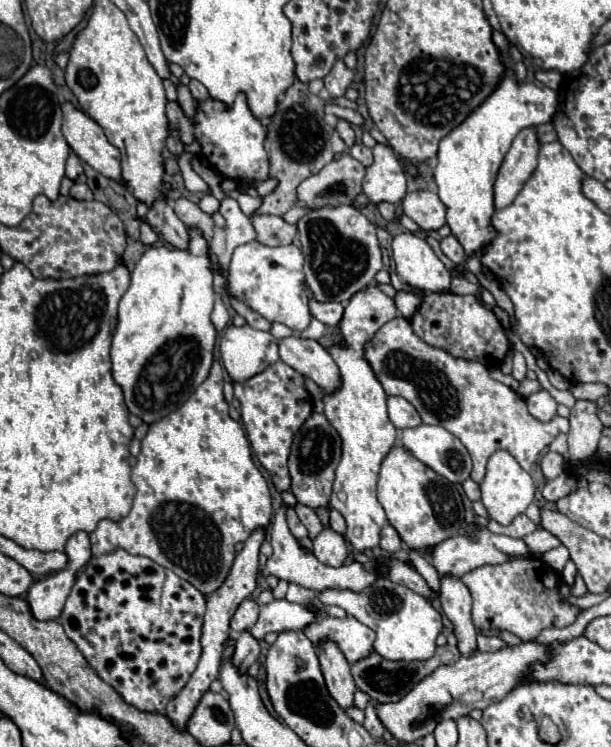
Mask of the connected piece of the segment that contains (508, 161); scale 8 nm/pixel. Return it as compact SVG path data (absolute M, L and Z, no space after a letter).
M526 128L514 138L494 182L496 210L510 206L512 198L516 198L516 194L520 192L520 186L524 186L524 182L532 176L532 170L536 168L538 148L540 142L534 128Z

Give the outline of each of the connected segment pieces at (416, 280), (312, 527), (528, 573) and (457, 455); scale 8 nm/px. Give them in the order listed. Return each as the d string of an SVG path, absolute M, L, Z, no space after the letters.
M412 232L394 236L392 256L398 276L410 286L430 292L450 290L452 276L424 238Z
M296 504L296 506L294 506L294 510L296 510L298 518L302 520L302 524L308 528L310 538L316 538L316 536L324 530L322 520L318 518L318 514L316 514L312 508L308 508L308 506L304 506L304 504Z
M510 558L504 564L486 564L464 574L462 584L472 594L472 620L476 628L500 628L522 640L534 640L544 628L570 626L582 608L570 604L562 594L562 576L556 574L542 558Z
M420 424L416 428L406 428L402 434L402 446L454 484L470 478L472 458L468 450L442 426Z

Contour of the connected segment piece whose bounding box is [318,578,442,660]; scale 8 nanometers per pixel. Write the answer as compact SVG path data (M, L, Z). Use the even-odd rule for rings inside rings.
M388 578L376 580L372 586L354 594L350 590L324 590L318 594L322 604L336 604L344 608L348 614L358 618L362 624L370 626L376 632L374 652L388 660L428 660L436 650L436 636L442 630L440 612L422 598L420 594L412 592L402 584L394 584Z

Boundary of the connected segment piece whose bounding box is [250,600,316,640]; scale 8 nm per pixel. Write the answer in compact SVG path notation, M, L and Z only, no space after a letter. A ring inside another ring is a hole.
M272 600L262 606L258 622L250 628L250 632L262 640L268 632L284 632L284 630L304 630L312 624L316 616L302 604L292 604L288 600Z

